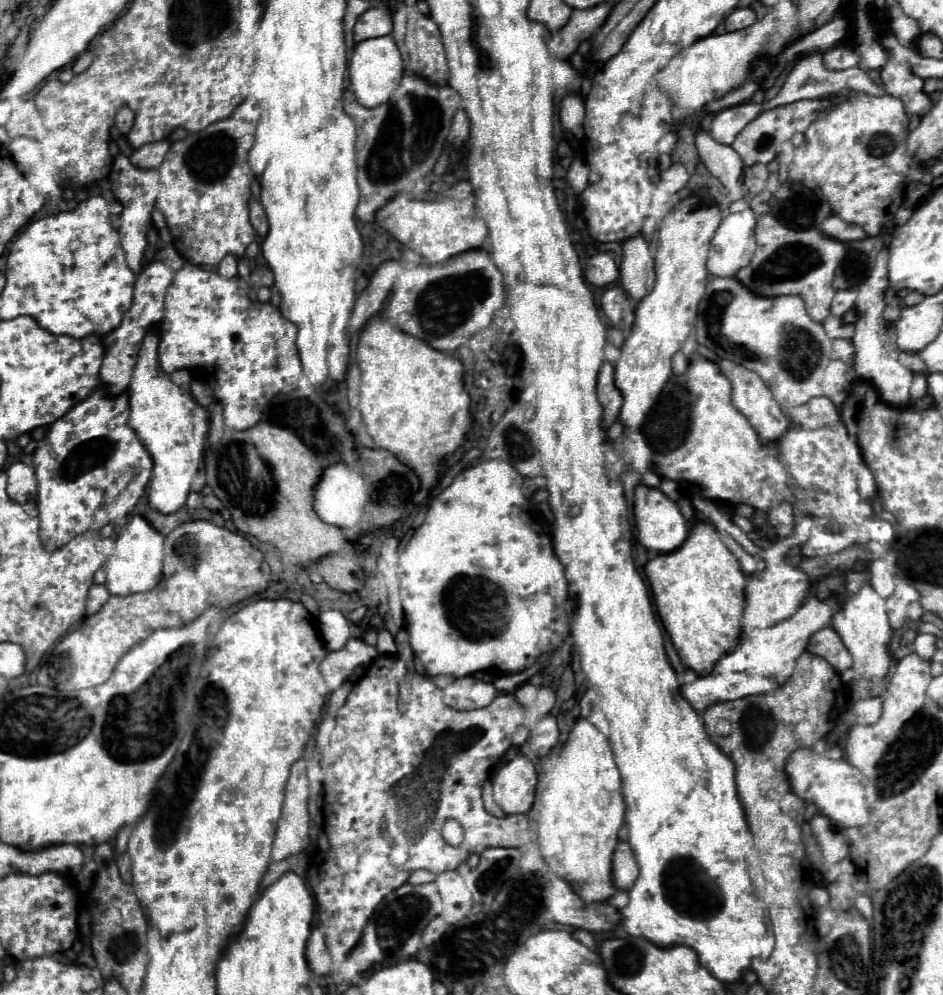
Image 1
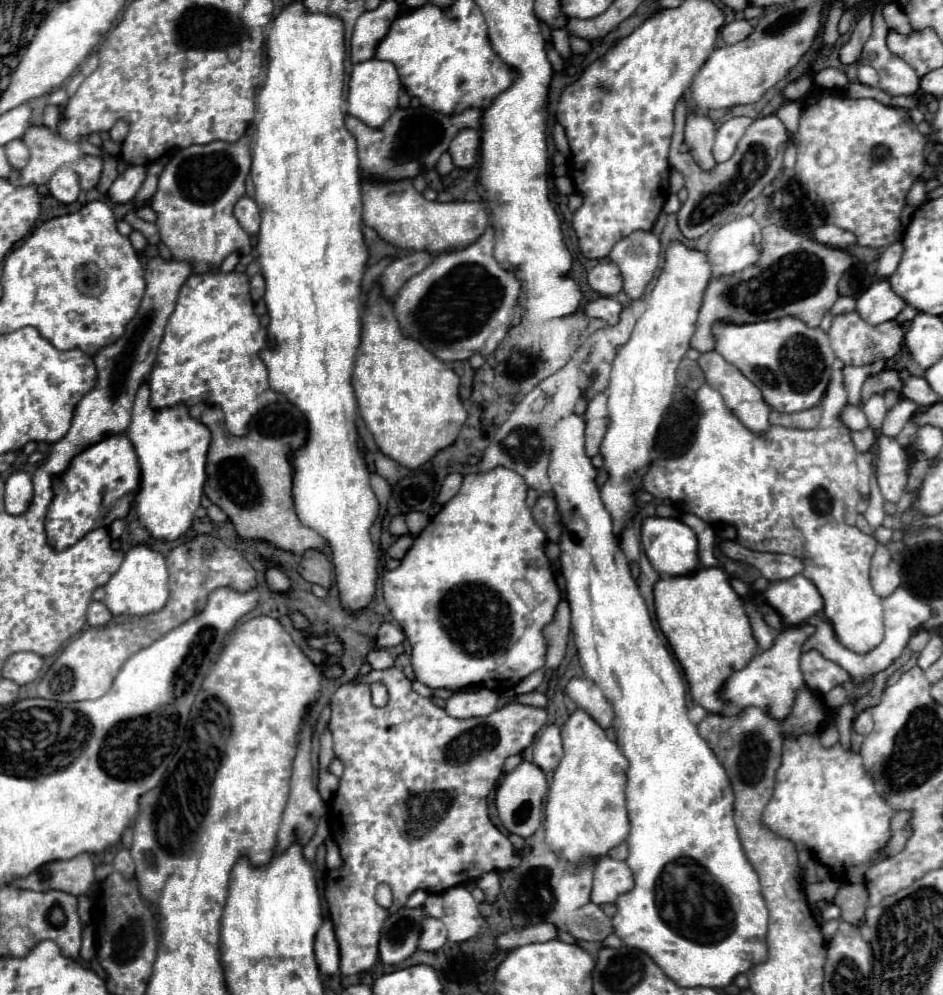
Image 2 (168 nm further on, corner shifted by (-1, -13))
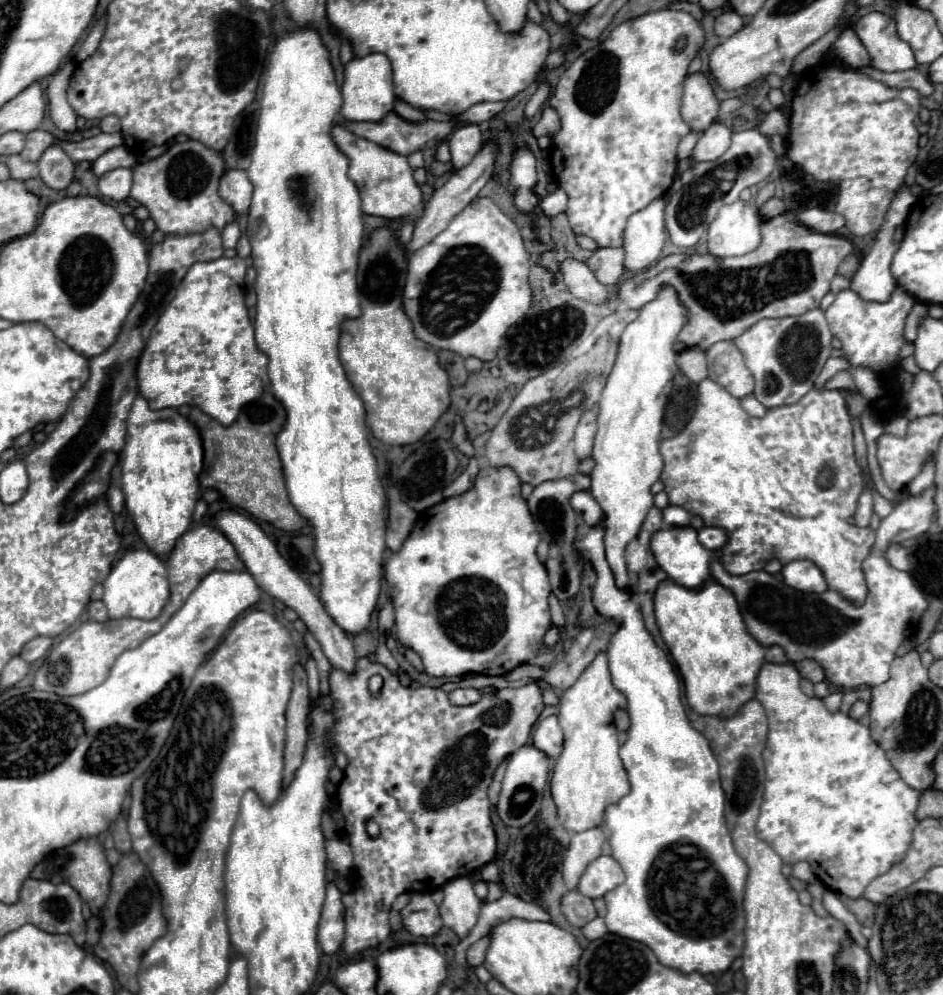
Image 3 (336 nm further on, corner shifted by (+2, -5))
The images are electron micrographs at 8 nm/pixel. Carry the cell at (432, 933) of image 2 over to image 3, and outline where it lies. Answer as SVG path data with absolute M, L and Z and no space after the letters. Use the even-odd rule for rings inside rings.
M413 892L411 902L401 910L401 922L413 936L433 936L443 926L437 904L427 892Z

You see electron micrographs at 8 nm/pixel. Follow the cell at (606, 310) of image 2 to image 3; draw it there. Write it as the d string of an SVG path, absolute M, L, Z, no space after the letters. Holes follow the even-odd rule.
M565 258L559 264L559 270L563 274L567 290L571 290L571 294L575 294L577 298L583 298L595 304L607 302L607 286L597 282L595 274L591 274L585 262L575 260L575 258Z

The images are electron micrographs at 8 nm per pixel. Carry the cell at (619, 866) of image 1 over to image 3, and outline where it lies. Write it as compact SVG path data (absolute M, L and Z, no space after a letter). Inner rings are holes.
M599 856L585 868L579 880L579 892L591 900L603 898L609 890L623 882L625 874L613 856Z

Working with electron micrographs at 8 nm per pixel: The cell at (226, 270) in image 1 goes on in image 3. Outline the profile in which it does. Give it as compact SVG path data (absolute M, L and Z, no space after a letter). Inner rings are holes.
M237 220L229 222L229 224L223 228L223 246L225 246L225 248L233 248L233 246L237 244L239 236L241 236L241 230L239 230Z

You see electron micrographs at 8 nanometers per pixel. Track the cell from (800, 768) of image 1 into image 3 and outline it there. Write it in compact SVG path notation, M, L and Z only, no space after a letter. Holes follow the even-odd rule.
M763 664L759 676L757 676L757 694L755 698L763 704L765 712L767 712L767 718L769 718L769 734L767 734L767 744L765 744L765 750L763 750L763 760L765 760L765 774L767 774L767 780L765 780L765 792L763 792L763 804L761 804L761 816L757 820L757 834L763 842L767 842L781 858L785 864L797 864L797 862L809 862L809 864L817 864L819 868L813 868L815 876L831 890L839 892L839 894L845 894L849 898L861 898L865 888L869 886L871 880L875 880L877 876L885 874L887 870L891 870L895 864L899 864L907 850L909 850L909 844L913 840L913 830L917 826L917 818L915 818L915 812L917 812L917 804L919 804L919 796L921 792L907 786L899 772L891 766L885 750L871 738L871 730L867 726L863 726L859 720L843 714L843 712L829 712L823 704L821 698L811 698L811 696L805 696L799 688L799 682L801 682L801 676L799 672L795 670L795 666L791 664L785 664L785 666L779 666L779 664Z

